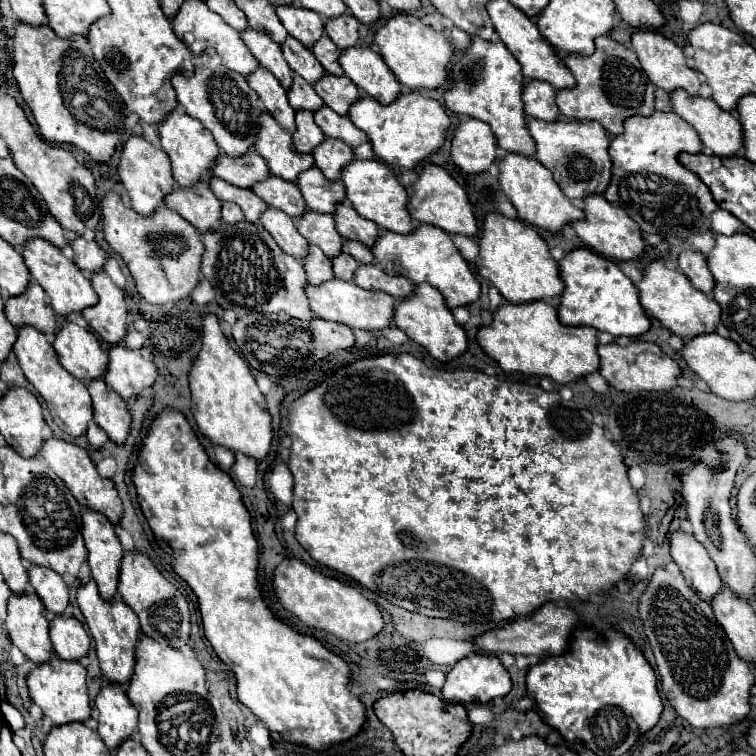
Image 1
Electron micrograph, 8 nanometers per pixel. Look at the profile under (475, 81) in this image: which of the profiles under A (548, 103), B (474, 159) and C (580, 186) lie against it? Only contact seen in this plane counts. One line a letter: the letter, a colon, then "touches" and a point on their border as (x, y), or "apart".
A: touches (522, 100)
B: touches (487, 124)
C: touches (531, 135)

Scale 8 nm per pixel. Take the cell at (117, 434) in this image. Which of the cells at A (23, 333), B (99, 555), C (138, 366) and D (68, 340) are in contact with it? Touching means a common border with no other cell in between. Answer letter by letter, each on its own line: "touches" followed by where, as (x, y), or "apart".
A: touches (91, 400)
B: apart
C: touches (113, 389)
D: touches (94, 378)

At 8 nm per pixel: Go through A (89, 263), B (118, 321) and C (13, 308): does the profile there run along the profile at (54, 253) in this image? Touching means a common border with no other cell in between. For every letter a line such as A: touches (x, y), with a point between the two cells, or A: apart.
A: touches (80, 268)
B: touches (94, 291)
C: touches (46, 295)

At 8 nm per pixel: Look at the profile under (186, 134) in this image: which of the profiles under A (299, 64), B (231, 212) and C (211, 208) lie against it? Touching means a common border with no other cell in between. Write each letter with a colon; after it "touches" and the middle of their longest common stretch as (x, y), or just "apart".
A: apart
B: apart
C: touches (189, 185)

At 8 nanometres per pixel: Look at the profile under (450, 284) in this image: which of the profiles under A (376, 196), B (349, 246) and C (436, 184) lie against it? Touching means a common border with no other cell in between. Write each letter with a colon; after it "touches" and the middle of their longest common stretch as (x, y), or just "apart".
A: touches (398, 233)
B: touches (372, 254)
C: touches (436, 227)

